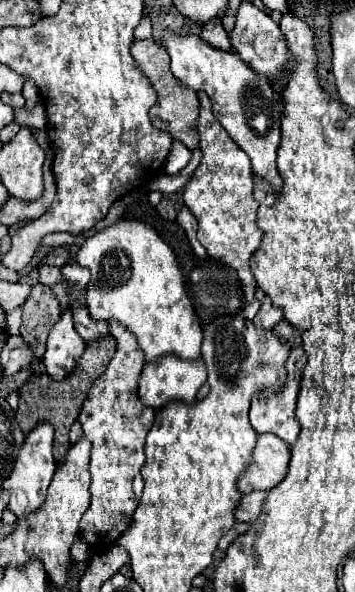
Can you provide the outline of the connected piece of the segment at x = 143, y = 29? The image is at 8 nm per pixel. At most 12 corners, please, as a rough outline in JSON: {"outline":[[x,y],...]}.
{"outline":[[151,18],[143,20],[135,28],[135,38],[151,38]]}

